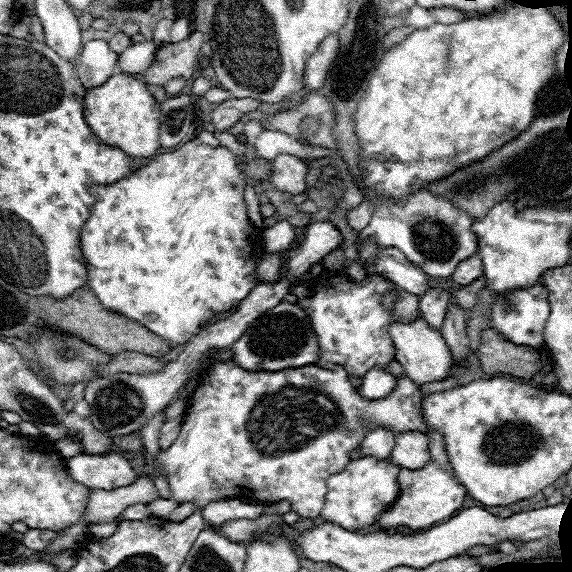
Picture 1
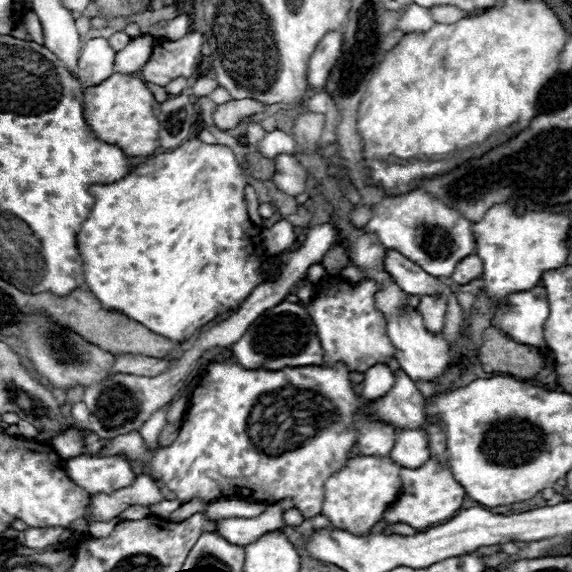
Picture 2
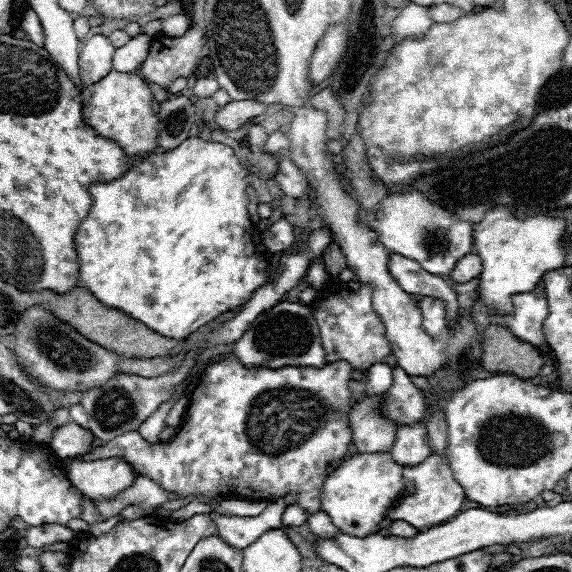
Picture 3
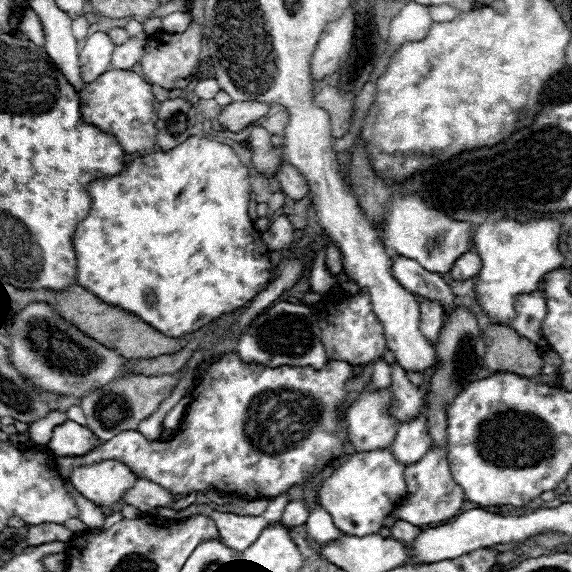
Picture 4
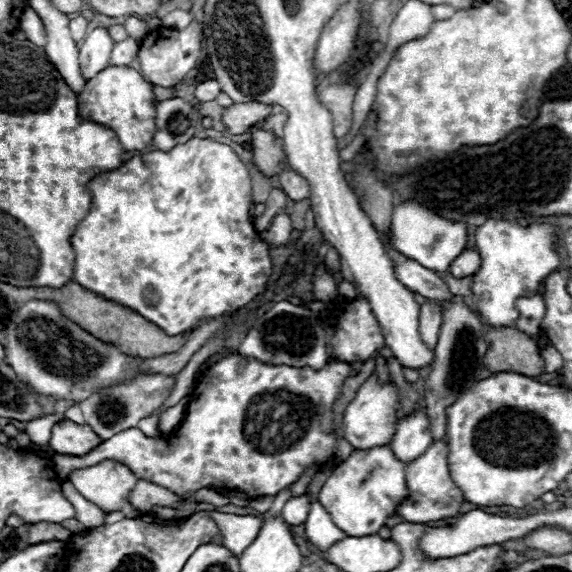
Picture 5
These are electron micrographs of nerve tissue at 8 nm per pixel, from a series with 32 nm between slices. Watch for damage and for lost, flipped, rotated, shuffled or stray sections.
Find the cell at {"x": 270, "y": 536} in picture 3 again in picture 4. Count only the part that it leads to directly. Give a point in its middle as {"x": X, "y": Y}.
{"x": 268, "y": 562}

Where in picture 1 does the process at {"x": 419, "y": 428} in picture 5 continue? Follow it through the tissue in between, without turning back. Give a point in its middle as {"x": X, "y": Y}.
{"x": 411, "y": 451}

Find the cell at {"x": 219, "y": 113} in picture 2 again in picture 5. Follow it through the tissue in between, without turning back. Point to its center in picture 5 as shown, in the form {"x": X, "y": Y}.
{"x": 239, "y": 119}

